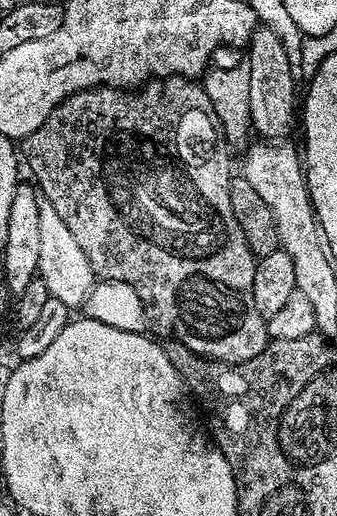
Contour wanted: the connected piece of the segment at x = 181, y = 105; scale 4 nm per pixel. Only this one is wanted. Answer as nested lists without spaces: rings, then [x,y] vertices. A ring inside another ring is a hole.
[[[156,77],[138,86],[134,91],[128,91],[123,87],[82,89],[80,93],[72,93],[70,97],[66,97],[51,112],[49,119],[45,119],[41,127],[37,127],[37,131],[33,131],[21,141],[21,153],[25,158],[26,168],[27,165],[31,168],[31,173],[35,176],[34,184],[42,200],[53,203],[53,211],[61,215],[61,223],[65,223],[65,227],[73,231],[73,239],[77,239],[81,251],[85,251],[85,259],[89,259],[96,278],[120,281],[133,287],[140,296],[150,332],[156,338],[180,341],[197,355],[238,367],[261,355],[269,338],[266,320],[253,303],[253,275],[257,258],[245,243],[245,235],[241,235],[241,227],[237,227],[237,219],[233,219],[233,206],[229,204],[233,170],[227,149],[229,150],[229,145],[223,136],[217,111],[213,111],[209,95],[198,80],[190,77]]]

